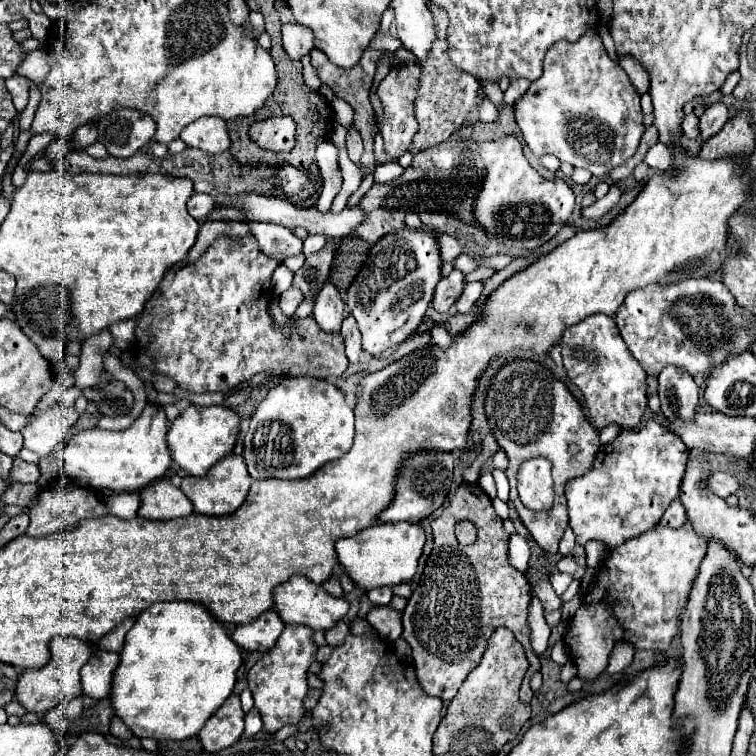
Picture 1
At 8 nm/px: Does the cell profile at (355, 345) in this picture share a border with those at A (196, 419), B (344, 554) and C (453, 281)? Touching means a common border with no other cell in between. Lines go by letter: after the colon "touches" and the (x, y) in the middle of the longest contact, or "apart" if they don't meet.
A: apart
B: apart
C: apart

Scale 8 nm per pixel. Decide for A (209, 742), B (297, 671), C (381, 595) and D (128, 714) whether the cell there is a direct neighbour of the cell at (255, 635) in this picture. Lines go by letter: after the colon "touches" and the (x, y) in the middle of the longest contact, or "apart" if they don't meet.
A: apart
B: touches (276, 642)
C: apart
D: touches (233, 641)

